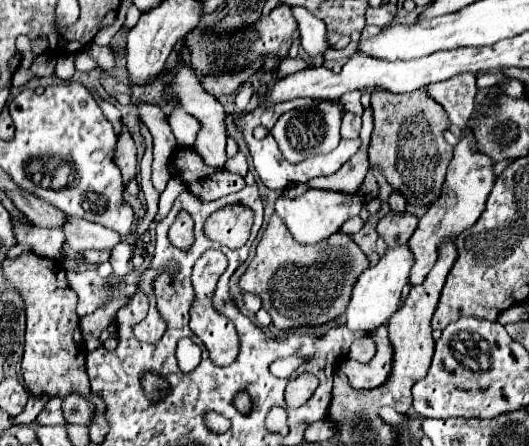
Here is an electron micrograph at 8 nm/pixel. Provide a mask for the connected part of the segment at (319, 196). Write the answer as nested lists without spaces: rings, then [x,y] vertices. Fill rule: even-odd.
[[[309,189],[307,193],[295,199],[279,197],[275,203],[275,213],[283,219],[283,223],[299,243],[325,241],[327,237],[337,233],[347,219],[359,215],[359,211],[361,211],[361,199],[357,197],[357,193],[339,193],[327,189]]]

